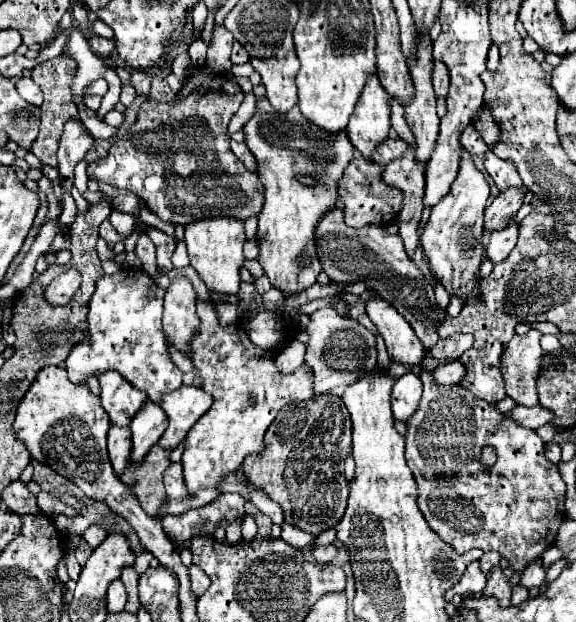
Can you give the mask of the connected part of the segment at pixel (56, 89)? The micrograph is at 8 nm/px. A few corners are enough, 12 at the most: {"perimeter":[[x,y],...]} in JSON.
{"perimeter":[[64,55],[32,69],[44,91],[32,153],[58,165],[64,123],[78,117],[70,81],[76,62]]}

